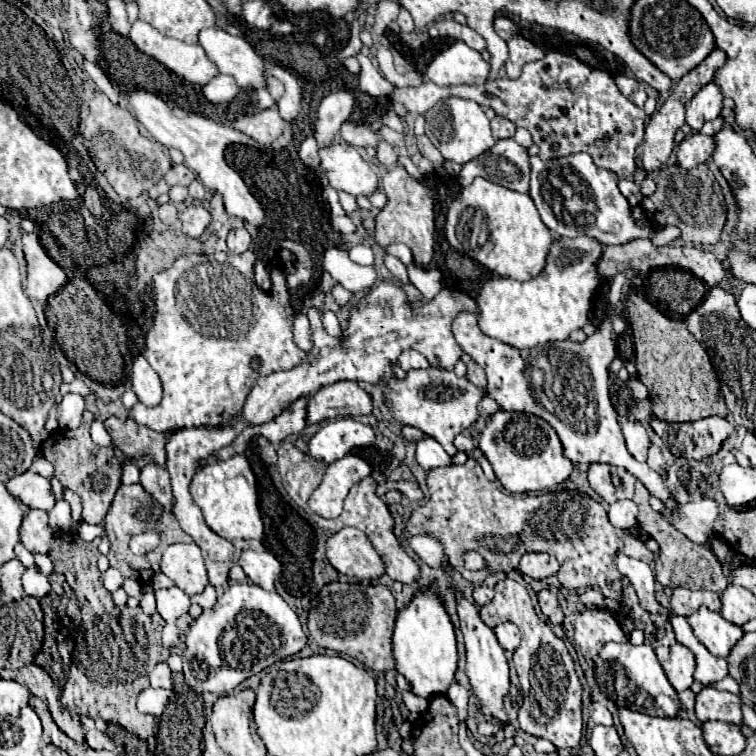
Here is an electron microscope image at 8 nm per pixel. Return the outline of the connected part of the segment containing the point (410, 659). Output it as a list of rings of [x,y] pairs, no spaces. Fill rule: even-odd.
[[[433,584],[427,590],[417,590],[411,602],[397,612],[393,632],[393,656],[397,672],[411,682],[413,694],[421,698],[445,694],[449,684],[453,682],[453,674],[457,670],[455,628],[445,610],[443,598],[433,588]]]

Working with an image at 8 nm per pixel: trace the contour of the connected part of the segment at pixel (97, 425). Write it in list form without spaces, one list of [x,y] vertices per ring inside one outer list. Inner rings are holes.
[[[95,420],[93,426],[91,426],[91,438],[93,438],[93,442],[99,444],[99,446],[111,446],[111,448],[113,448],[113,440],[111,440],[109,432],[105,430],[103,422],[99,422],[99,420]]]

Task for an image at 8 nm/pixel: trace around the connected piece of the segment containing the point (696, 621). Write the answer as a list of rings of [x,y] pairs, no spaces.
[[[709,608],[695,610],[687,620],[699,642],[719,658],[727,658],[735,642],[743,636],[739,626],[727,622],[719,612],[711,612]]]

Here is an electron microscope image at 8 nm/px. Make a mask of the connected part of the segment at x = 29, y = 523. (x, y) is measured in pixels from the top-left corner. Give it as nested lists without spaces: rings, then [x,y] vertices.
[[[29,510],[23,516],[21,530],[19,530],[21,544],[29,552],[39,552],[39,554],[49,554],[51,550],[51,540],[53,540],[53,528],[47,522],[47,512],[43,510]]]

